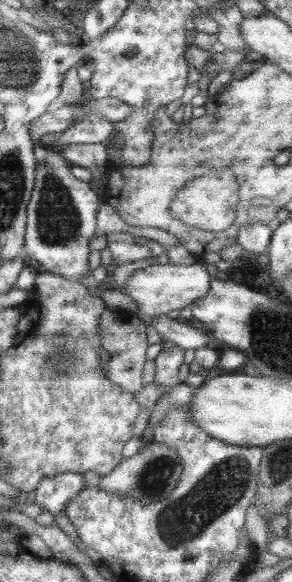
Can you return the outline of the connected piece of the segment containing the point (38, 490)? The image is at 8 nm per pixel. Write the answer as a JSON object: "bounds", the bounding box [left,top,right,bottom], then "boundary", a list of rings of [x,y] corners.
{"bounds":[29,472,85,516],"boundary":[[[66,472],[44,477],[34,488],[29,500],[41,507],[40,513],[46,512],[52,516],[62,514],[76,494],[84,489],[85,483],[82,474]]]}

